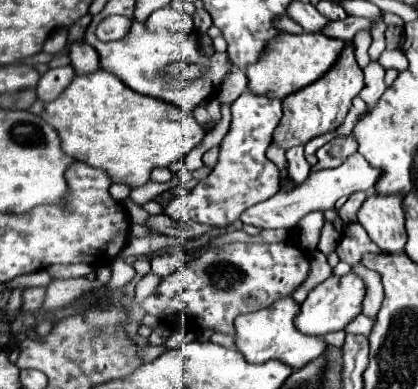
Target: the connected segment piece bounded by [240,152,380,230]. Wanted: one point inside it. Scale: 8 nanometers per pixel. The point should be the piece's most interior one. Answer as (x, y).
(320, 192)

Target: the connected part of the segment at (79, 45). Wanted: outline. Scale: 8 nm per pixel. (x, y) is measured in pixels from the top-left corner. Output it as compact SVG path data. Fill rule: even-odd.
M74 42L70 46L70 60L72 60L72 68L74 68L76 76L92 74L100 68L96 50L86 42Z

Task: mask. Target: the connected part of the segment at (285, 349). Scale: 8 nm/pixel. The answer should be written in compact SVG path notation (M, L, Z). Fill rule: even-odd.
M282 298L276 300L270 308L252 312L252 314L242 314L236 318L236 348L244 358L252 364L264 364L268 360L280 360L288 364L292 370L300 370L306 366L310 360L316 360L324 348L326 342L322 338L312 338L304 336L294 328L294 316L298 314L298 304L292 302L292 298Z

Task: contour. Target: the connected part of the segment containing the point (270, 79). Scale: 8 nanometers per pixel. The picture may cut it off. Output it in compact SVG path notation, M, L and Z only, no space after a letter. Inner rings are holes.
M278 34L268 40L266 50L260 54L258 62L248 64L246 78L248 90L256 96L270 96L270 98L286 98L288 94L312 84L320 78L340 56L344 42L328 38L324 34Z

